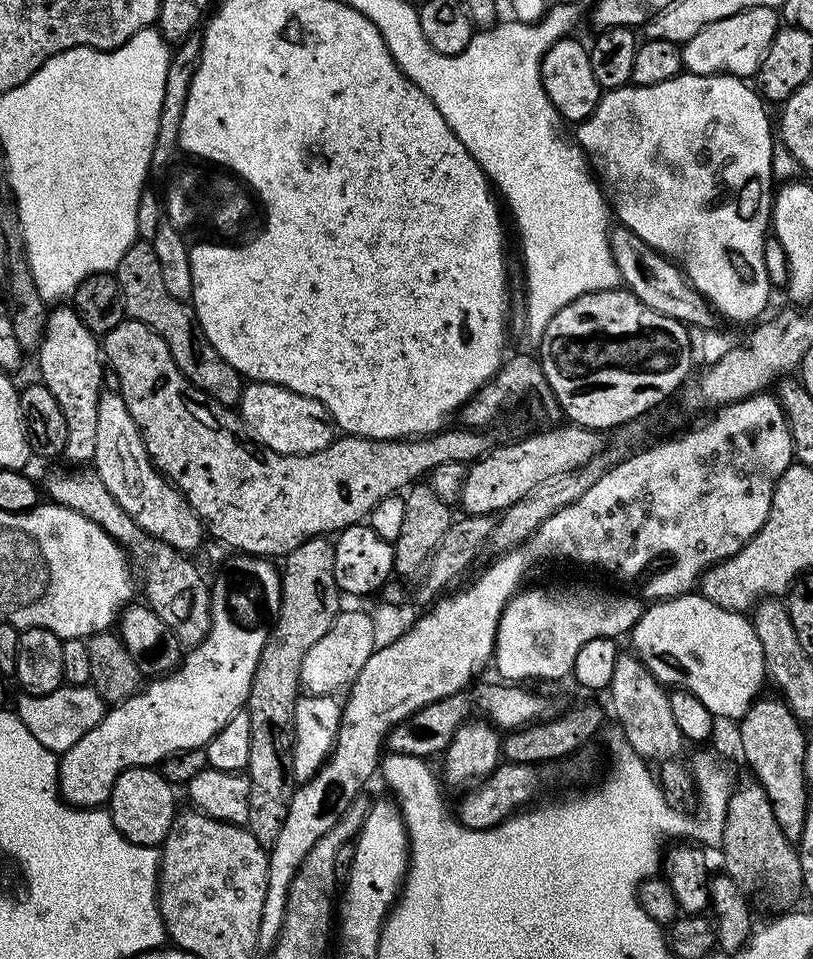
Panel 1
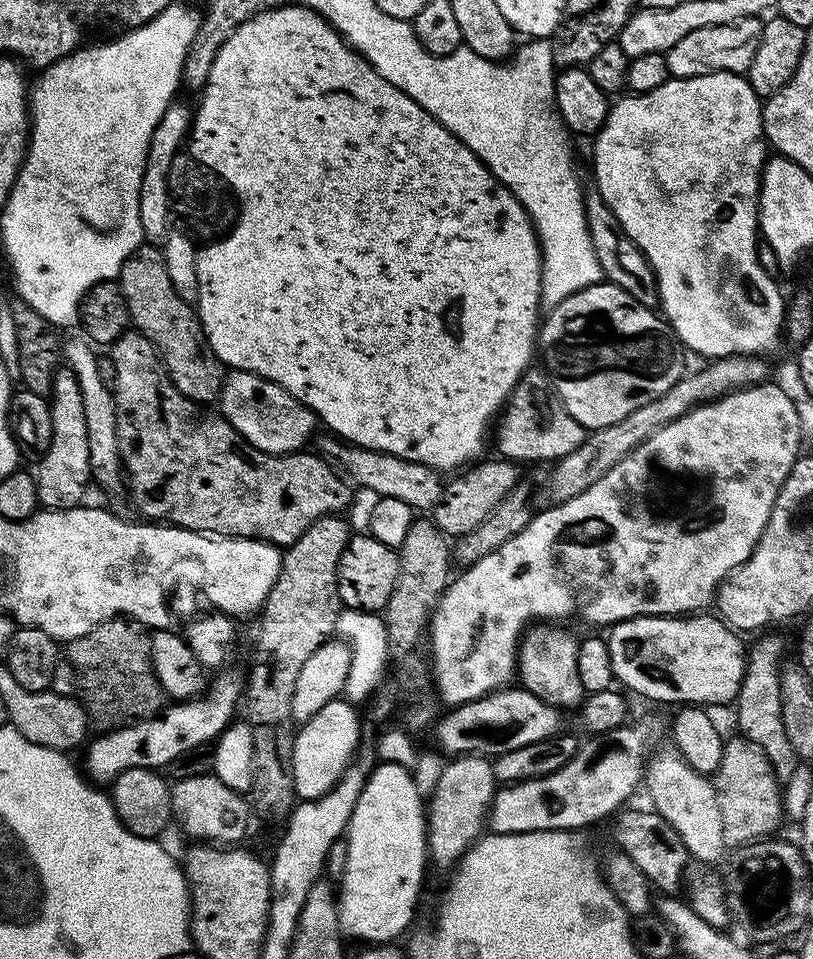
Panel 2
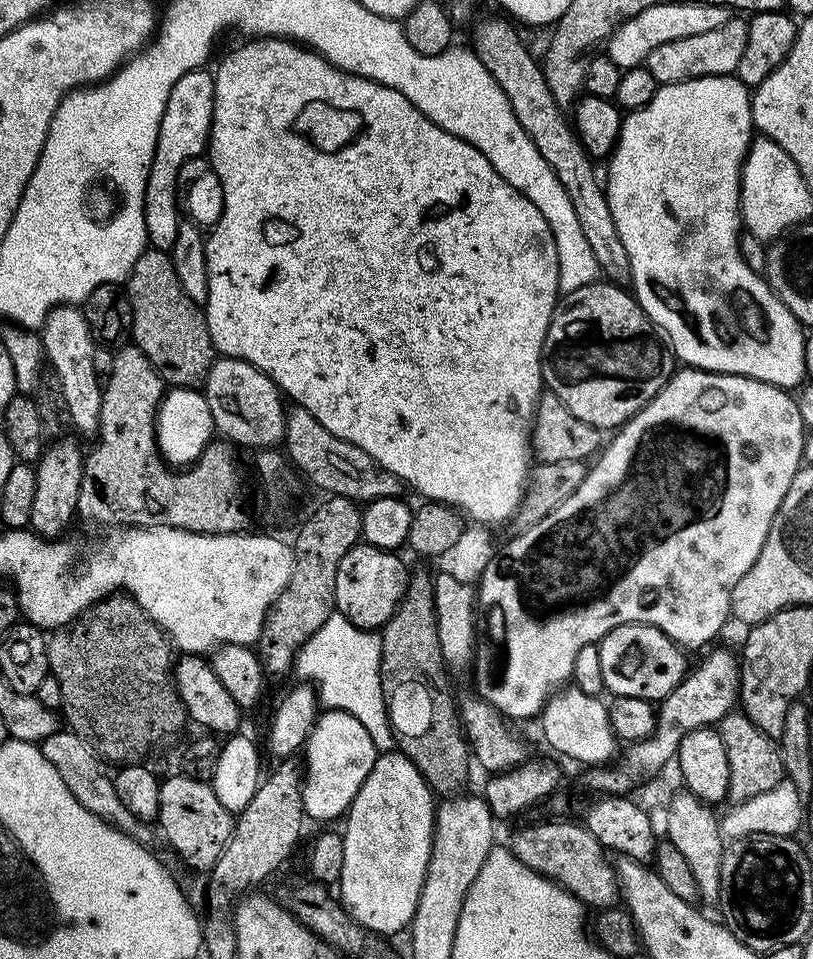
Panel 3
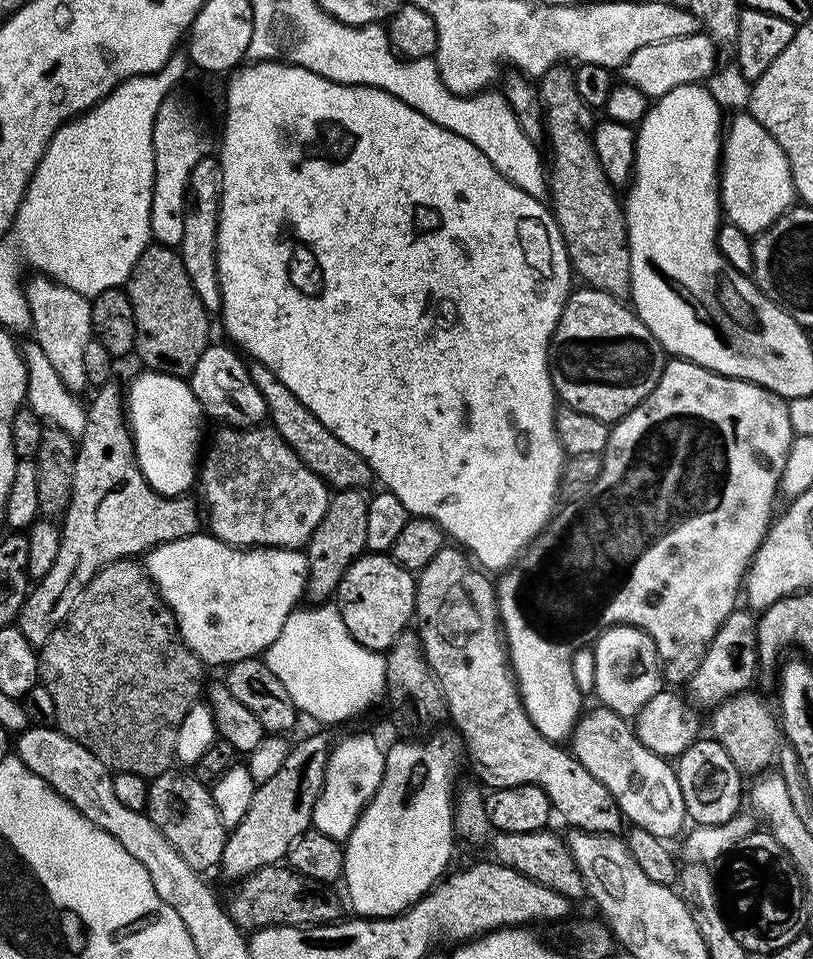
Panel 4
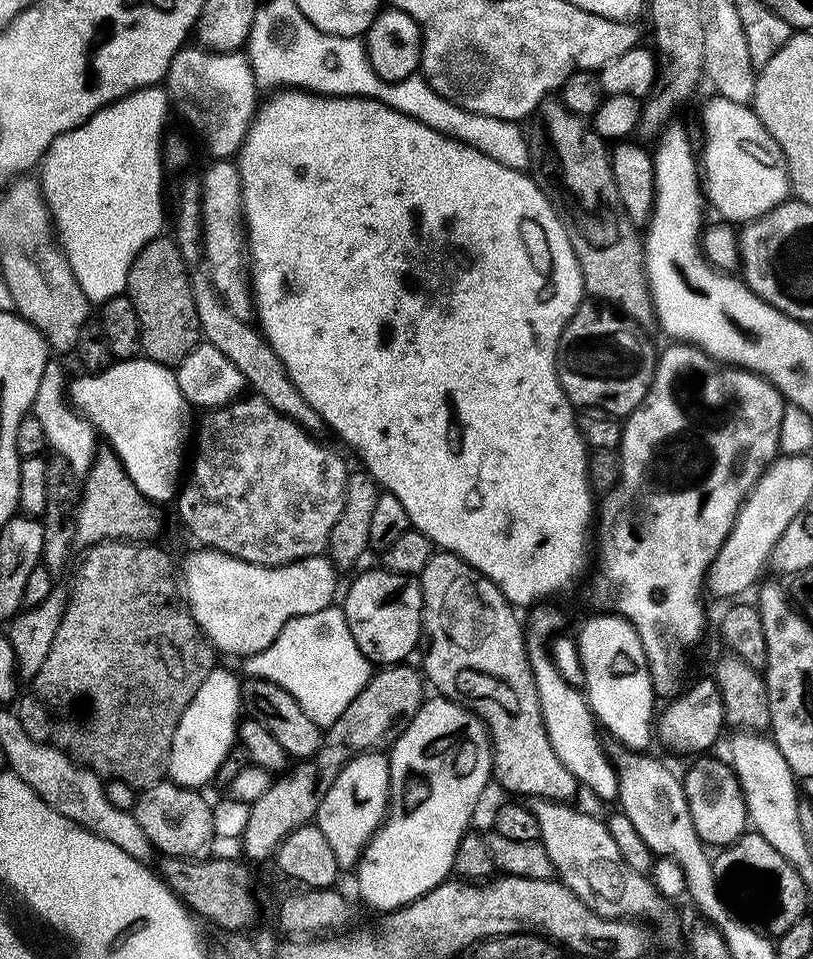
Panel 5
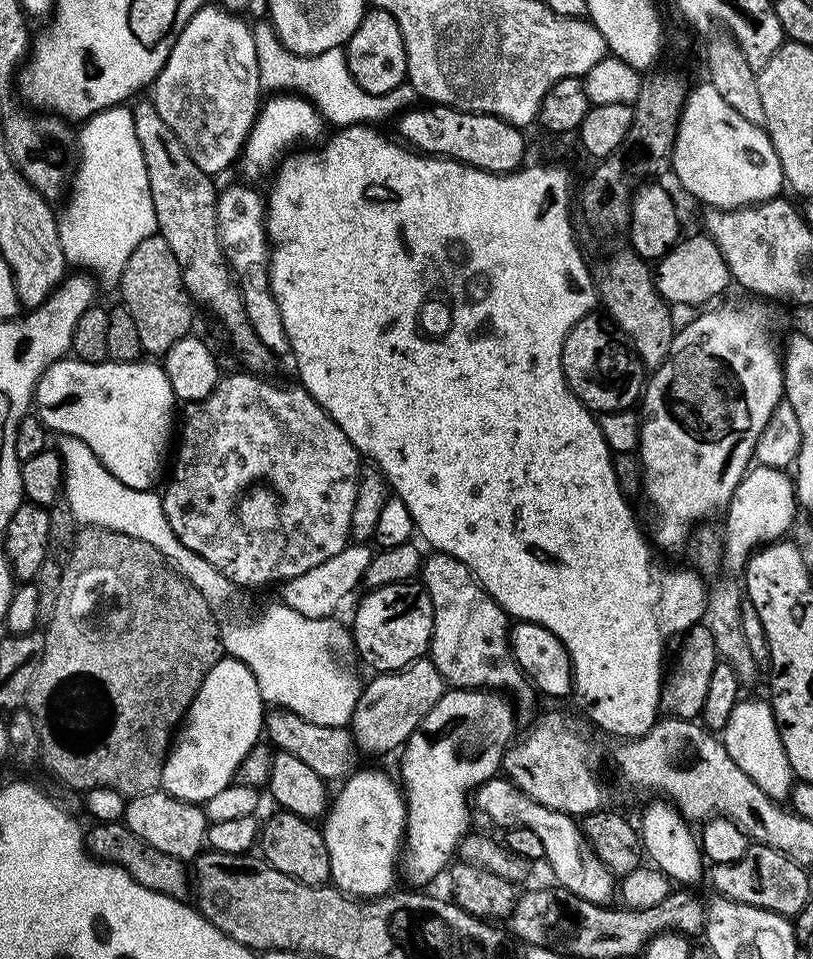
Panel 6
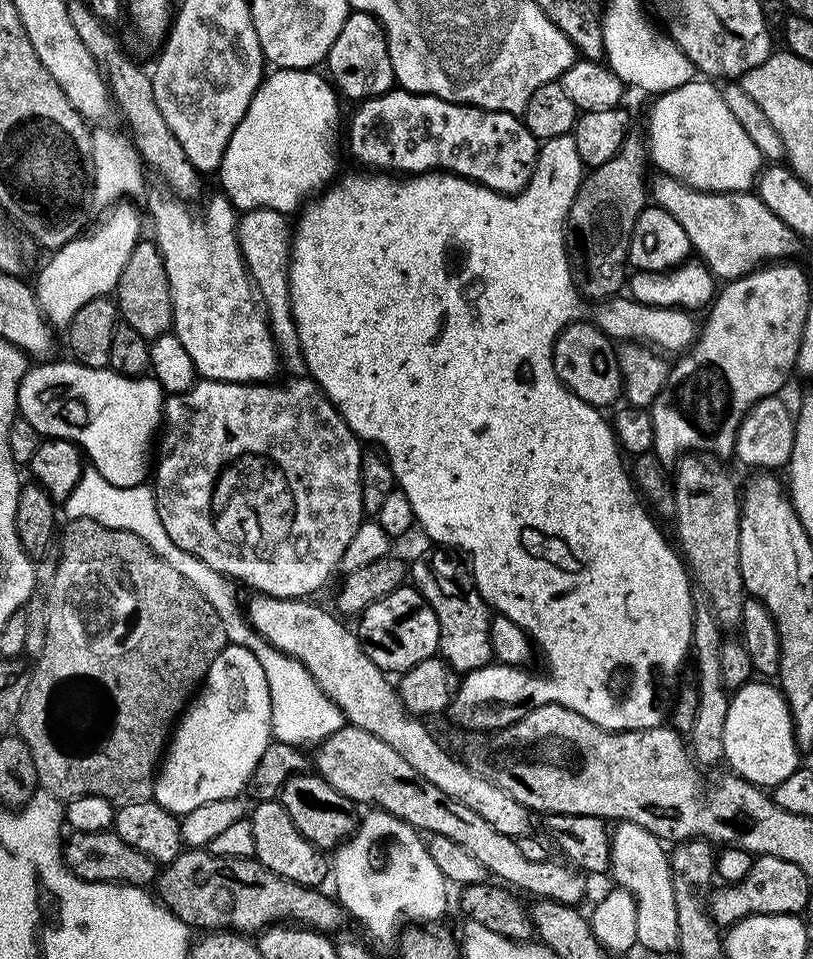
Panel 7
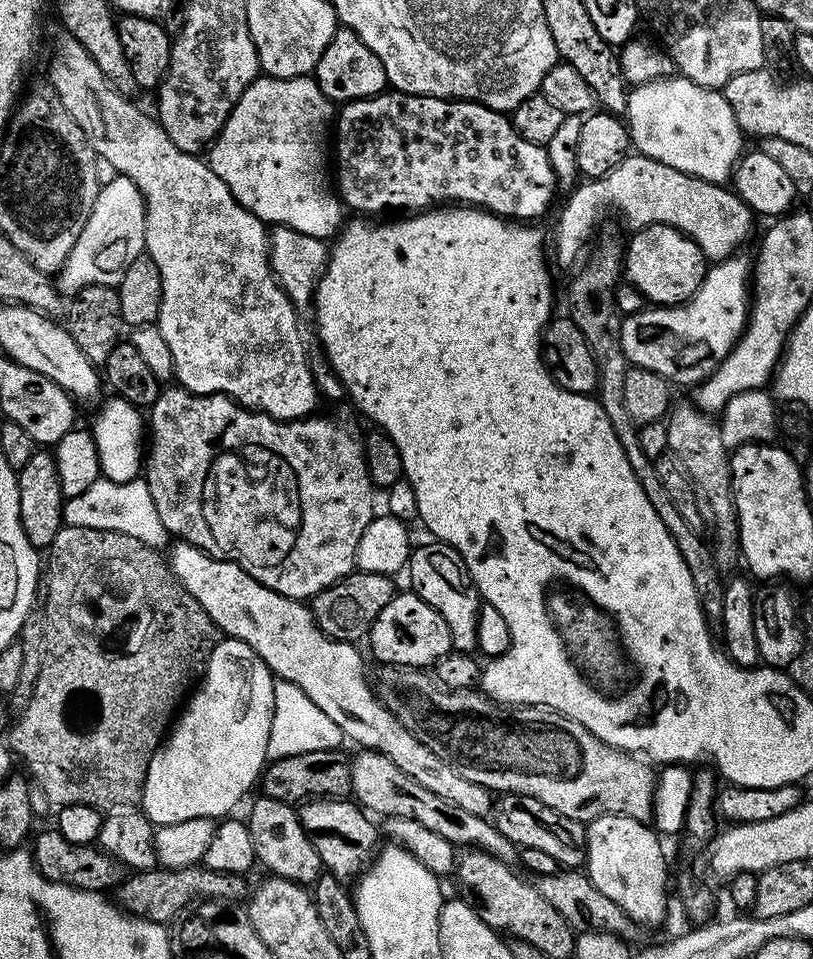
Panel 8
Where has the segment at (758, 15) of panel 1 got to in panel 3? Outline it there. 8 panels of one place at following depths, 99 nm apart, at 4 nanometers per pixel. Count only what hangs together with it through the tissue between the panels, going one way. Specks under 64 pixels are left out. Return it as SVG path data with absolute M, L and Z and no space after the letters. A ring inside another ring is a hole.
M730 18L722 26L714 26L714 30L706 30L706 34L690 34L690 38L682 38L674 42L662 42L658 50L654 50L646 61L650 74L654 74L657 85L676 84L680 80L696 80L700 76L731 76L736 71L738 62L742 62L742 50L746 50L748 37L748 20Z

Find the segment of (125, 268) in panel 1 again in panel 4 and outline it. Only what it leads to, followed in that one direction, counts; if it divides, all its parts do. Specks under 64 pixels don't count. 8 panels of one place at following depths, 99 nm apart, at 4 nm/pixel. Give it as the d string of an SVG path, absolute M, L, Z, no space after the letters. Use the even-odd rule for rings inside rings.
M153 243L134 262L134 270L128 275L126 291L130 298L130 306L134 306L134 322L136 323L135 355L140 355L145 369L181 378L191 377L194 366L198 366L198 358L202 358L208 349L208 320L210 314L202 306L198 294L194 294L194 286L190 286L190 277L186 274L186 266L182 266L179 251Z

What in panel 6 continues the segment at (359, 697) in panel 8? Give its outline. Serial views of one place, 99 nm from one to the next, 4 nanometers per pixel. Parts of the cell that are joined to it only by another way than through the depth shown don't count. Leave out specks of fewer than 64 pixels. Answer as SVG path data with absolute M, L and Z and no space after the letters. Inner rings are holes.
M497 774L492 779L480 785L474 792L474 808L481 812L492 824L497 824L500 830L510 828L525 828L534 830L542 842L544 860L557 880L559 887L565 892L572 892L591 904L607 905L608 900L617 895L618 880L612 875L605 864L594 854L584 836L584 829L573 817L558 810L550 810L538 802L534 802L525 792L513 786L512 781Z

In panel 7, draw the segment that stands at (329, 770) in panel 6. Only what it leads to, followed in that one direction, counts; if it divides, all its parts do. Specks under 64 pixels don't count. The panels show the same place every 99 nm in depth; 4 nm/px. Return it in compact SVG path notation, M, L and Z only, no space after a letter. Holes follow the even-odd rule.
M345 723L343 728L315 745L314 752L315 771L347 800L394 814L421 833L451 838L469 854L474 854L474 858L478 858L478 862L482 862L482 866L486 866L497 881L513 889L521 888L516 890L529 892L532 898L573 906L581 903L579 900L584 896L585 877L575 867L564 862L555 864L552 858L530 862L530 858L525 858L522 850L518 850L513 837L502 834L502 830L494 830L486 818L474 814L474 810L462 806L462 802L454 802L450 794L442 794L442 790L438 790L434 782L426 782L426 778L422 778L422 774L418 774L418 770L414 770L414 766L410 766L410 762L406 762L398 750L394 750L394 746L386 746L386 742L370 734L370 730Z

